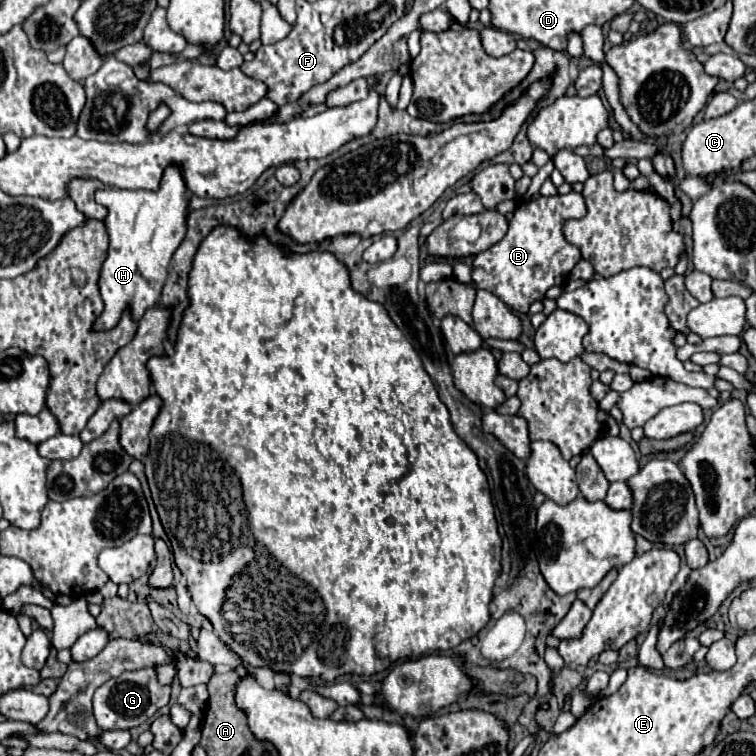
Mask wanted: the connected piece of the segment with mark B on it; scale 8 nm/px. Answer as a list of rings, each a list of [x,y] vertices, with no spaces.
[[[571,191],[569,195],[555,195],[555,197],[539,197],[533,201],[521,201],[513,213],[513,219],[509,221],[509,231],[507,235],[495,243],[493,247],[489,247],[487,251],[475,255],[473,259],[473,283],[479,289],[491,291],[493,295],[497,295],[507,307],[511,307],[513,311],[521,311],[527,313],[529,305],[533,301],[539,301],[545,291],[553,285],[563,285],[569,279],[569,271],[575,267],[575,263],[581,259],[581,253],[575,245],[571,245],[565,237],[563,237],[563,223],[567,219],[579,219],[587,213],[585,203],[583,203],[583,195]]]

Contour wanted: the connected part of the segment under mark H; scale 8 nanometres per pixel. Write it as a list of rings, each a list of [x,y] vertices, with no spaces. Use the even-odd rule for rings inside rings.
[[[167,167],[159,191],[105,189],[95,193],[97,203],[109,209],[105,219],[109,231],[109,253],[99,277],[99,291],[105,309],[95,323],[95,329],[115,327],[125,307],[129,307],[133,319],[139,321],[149,307],[159,303],[163,283],[167,281],[169,259],[185,237],[187,201],[183,195],[185,183],[179,167]]]

